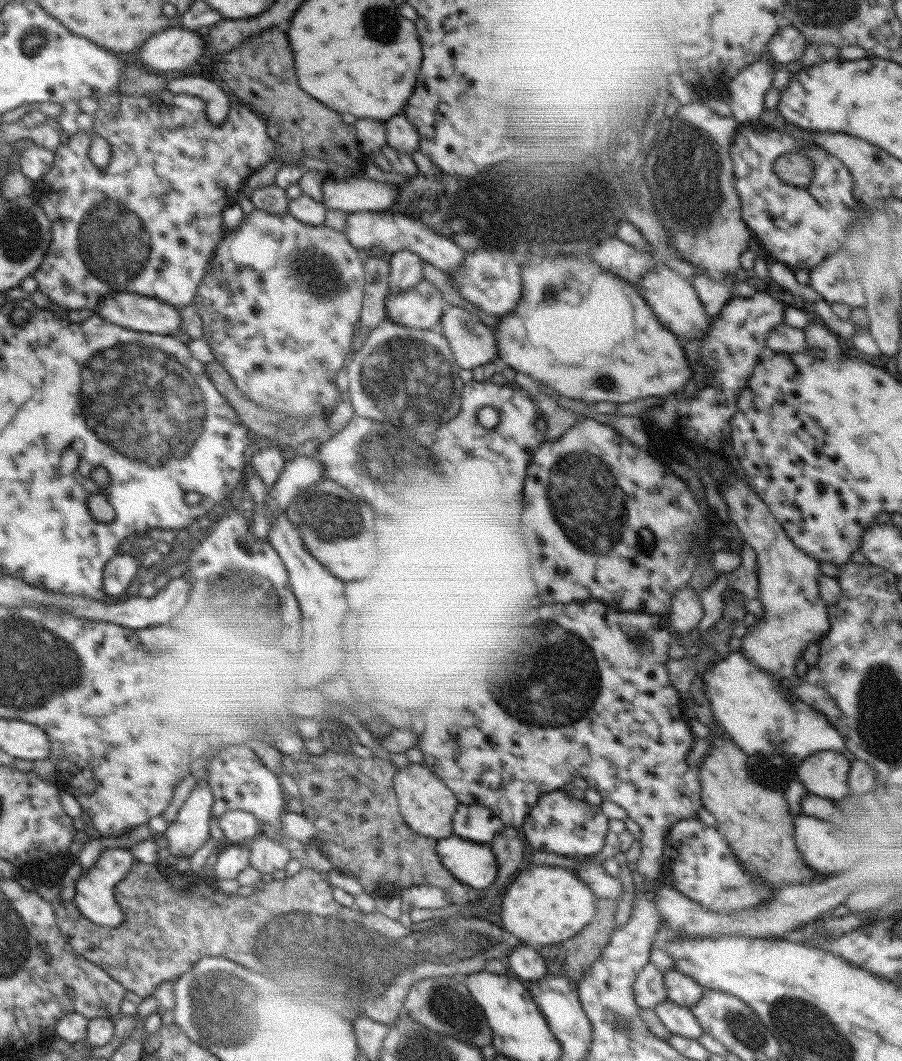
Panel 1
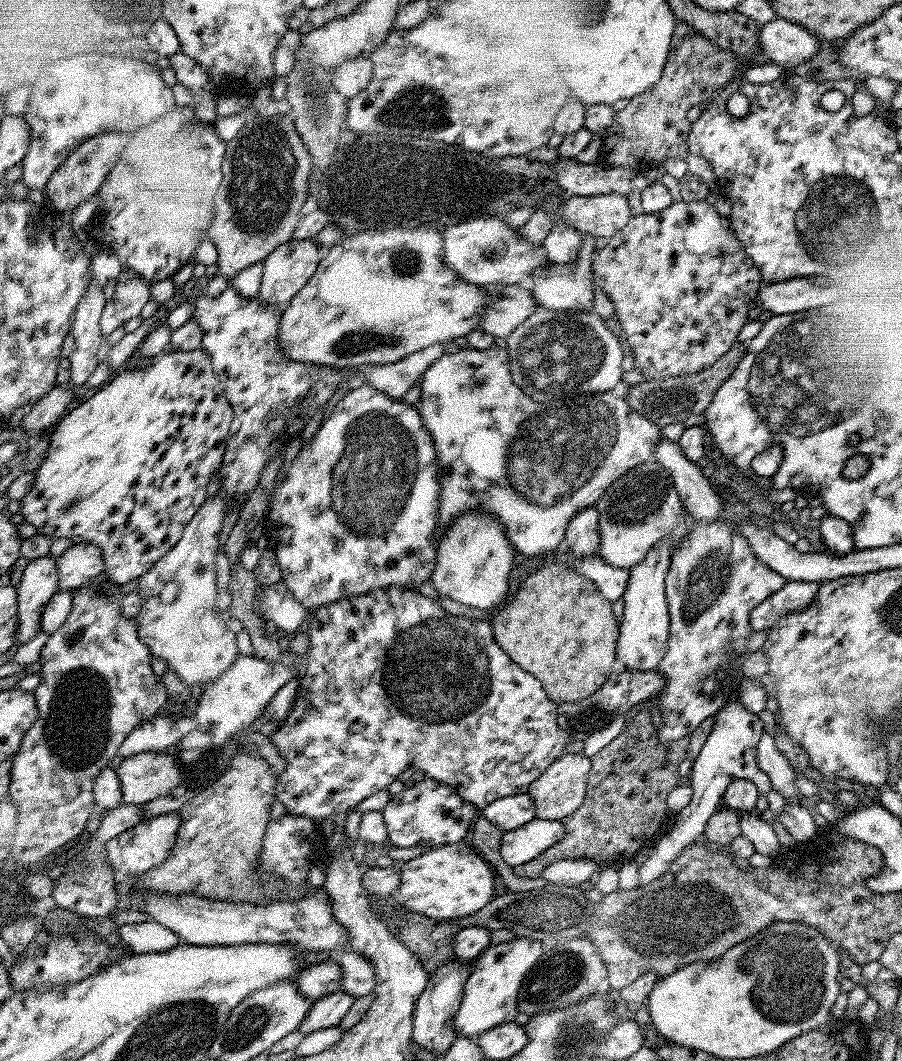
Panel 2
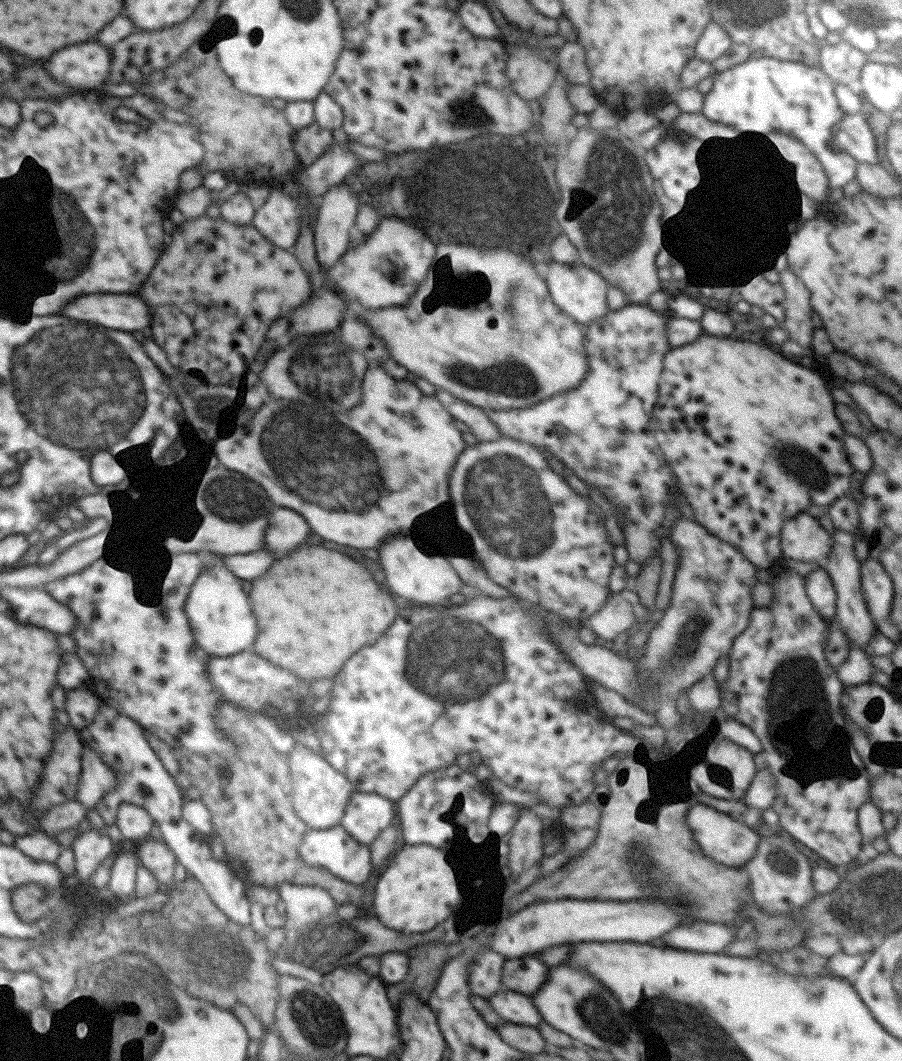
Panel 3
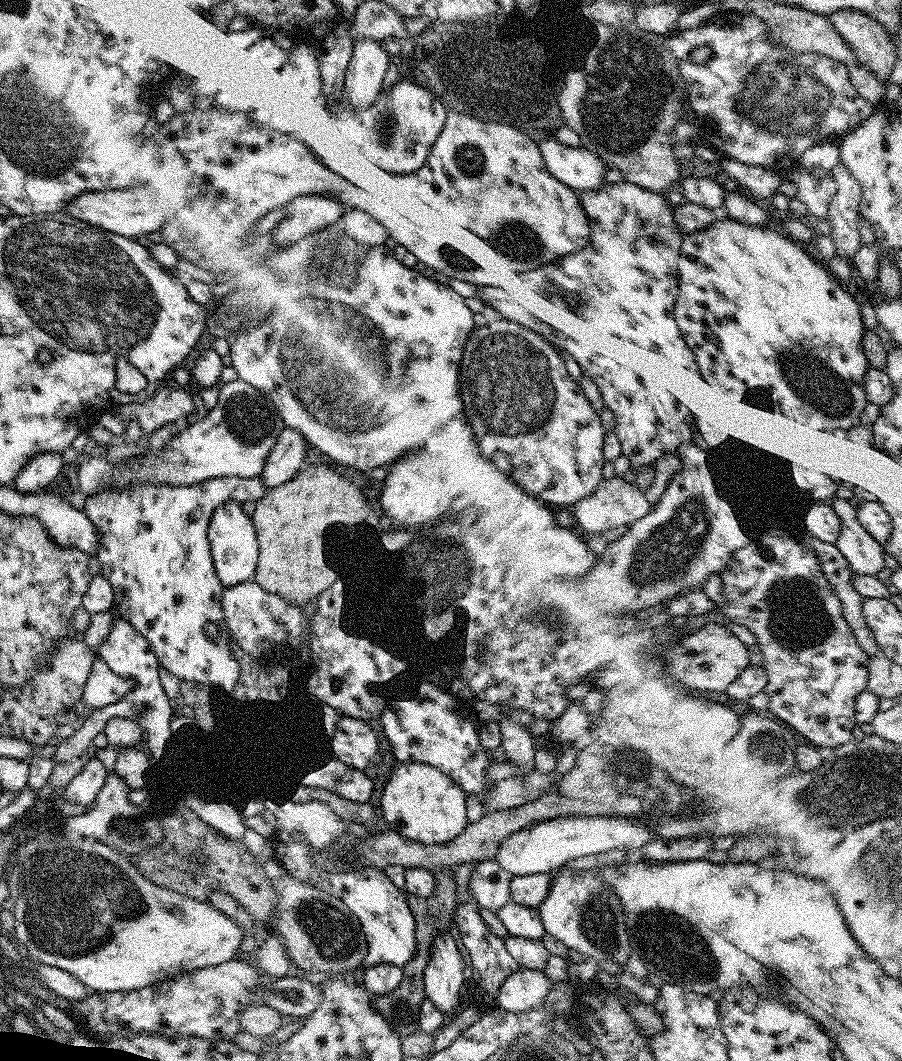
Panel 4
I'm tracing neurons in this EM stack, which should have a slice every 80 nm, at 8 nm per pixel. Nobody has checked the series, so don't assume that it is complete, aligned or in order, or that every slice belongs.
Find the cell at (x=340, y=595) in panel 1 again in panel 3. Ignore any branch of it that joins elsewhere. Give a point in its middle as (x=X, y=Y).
(x=219, y=610)

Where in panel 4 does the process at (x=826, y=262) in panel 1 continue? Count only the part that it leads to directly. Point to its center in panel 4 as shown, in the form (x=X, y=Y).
(x=817, y=195)

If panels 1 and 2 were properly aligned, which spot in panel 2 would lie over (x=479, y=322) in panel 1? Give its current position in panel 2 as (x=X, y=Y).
(x=486, y=295)

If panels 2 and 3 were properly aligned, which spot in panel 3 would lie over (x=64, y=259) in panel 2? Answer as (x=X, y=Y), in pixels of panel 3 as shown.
(x=814, y=239)

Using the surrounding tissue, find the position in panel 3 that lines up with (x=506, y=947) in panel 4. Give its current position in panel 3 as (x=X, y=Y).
(x=490, y=1031)

